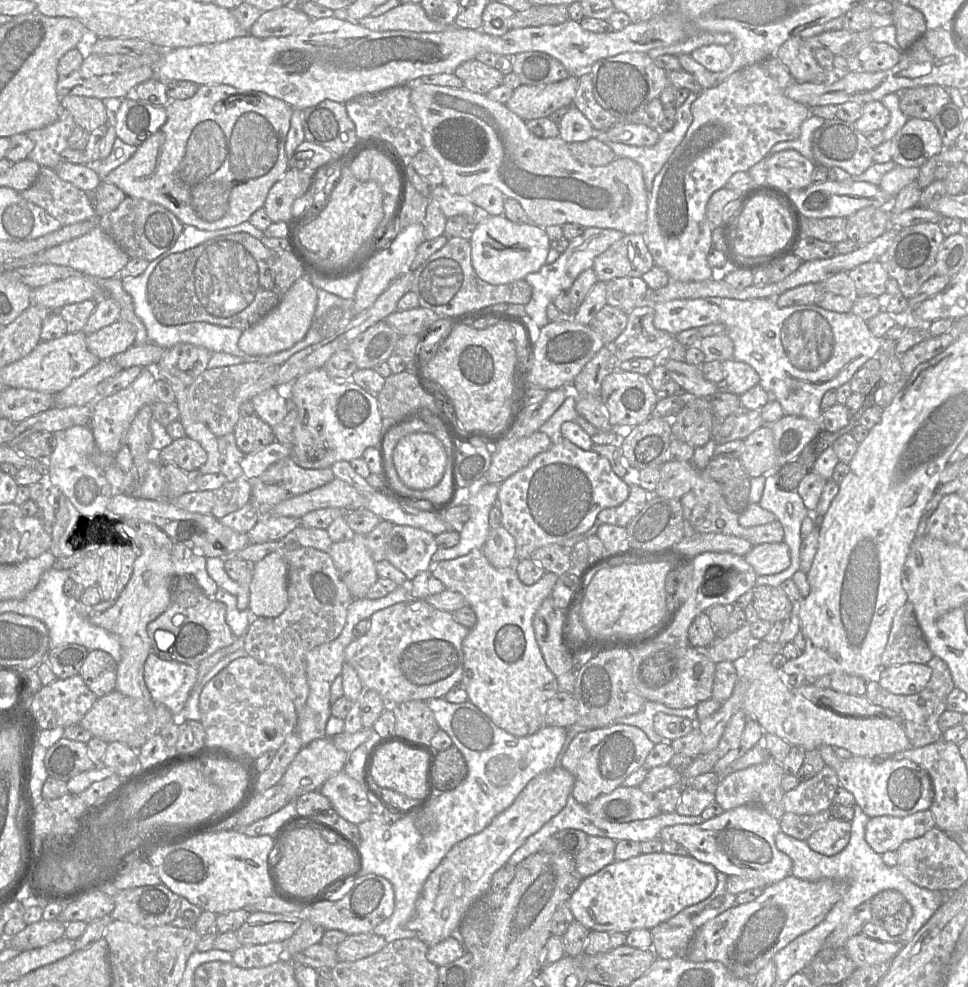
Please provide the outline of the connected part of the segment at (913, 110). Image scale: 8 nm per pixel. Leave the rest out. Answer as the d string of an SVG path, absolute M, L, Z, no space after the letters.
M940 85L919 86L899 93L900 109L909 118L932 120L950 102L947 89Z

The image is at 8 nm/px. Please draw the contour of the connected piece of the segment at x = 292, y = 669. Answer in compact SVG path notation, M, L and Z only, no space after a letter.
M286 545L285 558L288 566L287 606L277 617L256 618L248 628L243 648L249 656L275 667L284 676L287 695L299 715L305 708L309 694L306 654L341 634L347 609L354 598L328 553L312 547Z

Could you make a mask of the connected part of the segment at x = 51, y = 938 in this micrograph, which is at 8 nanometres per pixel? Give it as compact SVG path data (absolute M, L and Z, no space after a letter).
M59 919L28 924L26 927L9 939L8 946L17 952L32 950L55 942L65 935L65 924Z

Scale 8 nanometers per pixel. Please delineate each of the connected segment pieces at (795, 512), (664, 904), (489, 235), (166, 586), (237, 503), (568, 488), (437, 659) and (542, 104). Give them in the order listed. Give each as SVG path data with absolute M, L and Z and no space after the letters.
M777 469L766 476L760 507L772 512L784 529L784 541L790 552L790 566L778 574L757 576L756 585L779 587L800 569L801 524L810 511L796 490L786 491L778 485Z
M655 852L613 861L597 873L583 878L578 888L567 901L576 921L590 931L616 931L628 933L637 928L651 929L666 922L684 908L708 898L715 890L718 880L717 869L703 863L691 855L682 856L665 852Z
M504 215L490 216L479 223L469 241L475 272L483 281L492 285L524 280L527 274L538 271L546 264L551 249L551 241L544 228L533 223L517 224Z
M174 541L171 550L160 548L138 550L131 578L109 608L96 612L81 607L81 612L92 624L107 630L119 639L122 654L117 663L115 690L126 696L140 700L152 699L144 681L144 664L152 652L147 626L171 605L173 581L182 576L192 576L208 598L214 598L219 589L207 572L206 557L193 546L187 546L182 541Z
M244 475L232 482L226 482L215 490L212 515L222 517L242 508L251 500L252 484Z
M562 437L559 441L554 441L547 451L536 455L526 467L514 473L500 484L497 501L501 508L501 526L503 526L515 539L516 560L529 559L535 550L543 546L550 544L561 545L576 536L584 534L593 526L600 511L621 505L628 498L629 491L629 485L612 470L610 462L606 457L593 450L585 451L568 439Z
M408 599L376 611L369 618L367 633L346 647L344 658L357 672L365 690L380 694L387 706L412 700L427 701L444 698L463 677L464 654L462 643L470 629L455 621L451 612L439 610L425 599Z
M572 75L544 86L521 84L505 105L524 121L549 117L559 108L573 103L577 85L578 78Z

